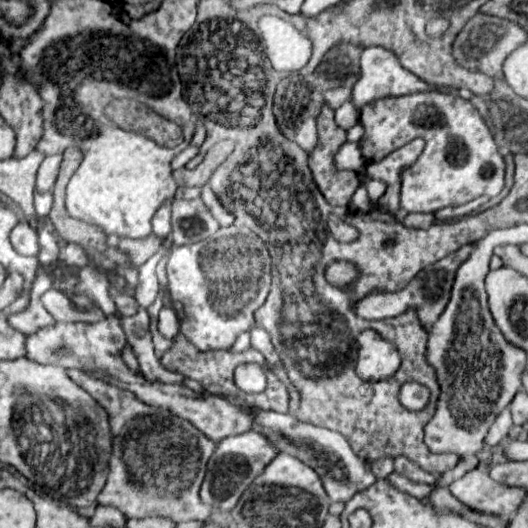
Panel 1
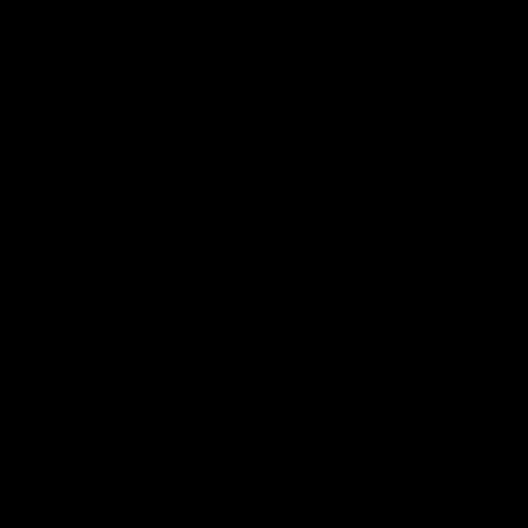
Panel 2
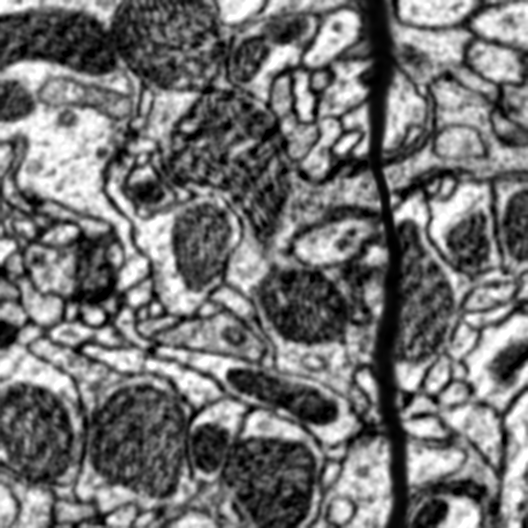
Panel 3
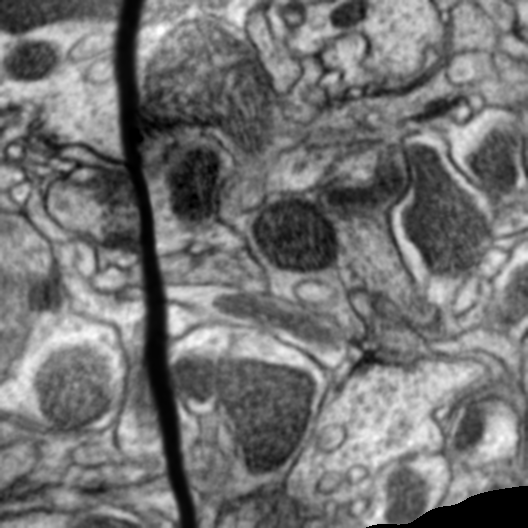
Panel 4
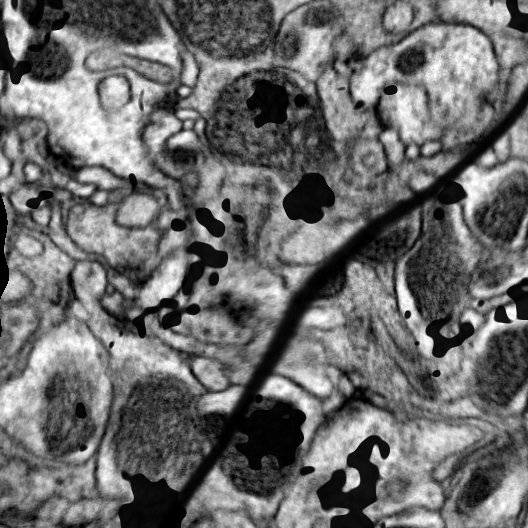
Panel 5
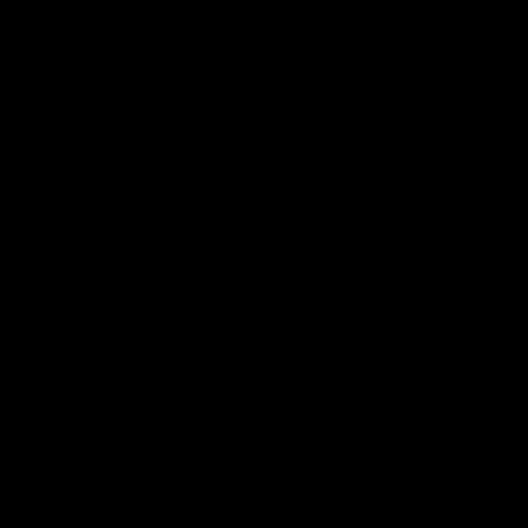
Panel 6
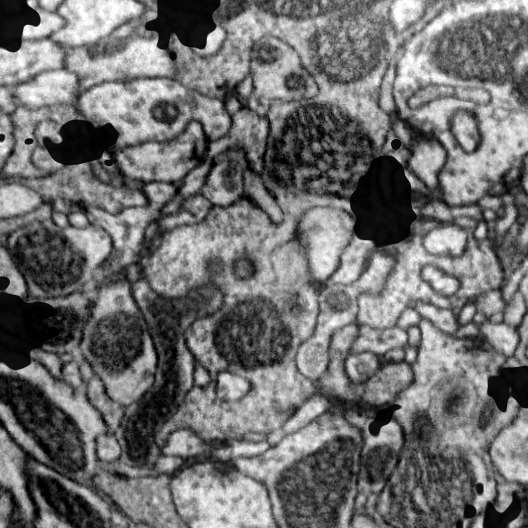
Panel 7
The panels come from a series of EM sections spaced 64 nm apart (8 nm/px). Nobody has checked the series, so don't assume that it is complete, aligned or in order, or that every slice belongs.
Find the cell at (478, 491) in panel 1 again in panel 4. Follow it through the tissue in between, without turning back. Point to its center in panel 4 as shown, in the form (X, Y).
(445, 349)

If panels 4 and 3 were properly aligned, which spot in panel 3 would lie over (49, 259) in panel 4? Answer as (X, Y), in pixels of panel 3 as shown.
(18, 308)

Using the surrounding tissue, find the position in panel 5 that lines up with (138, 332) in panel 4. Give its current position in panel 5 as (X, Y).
(126, 368)

